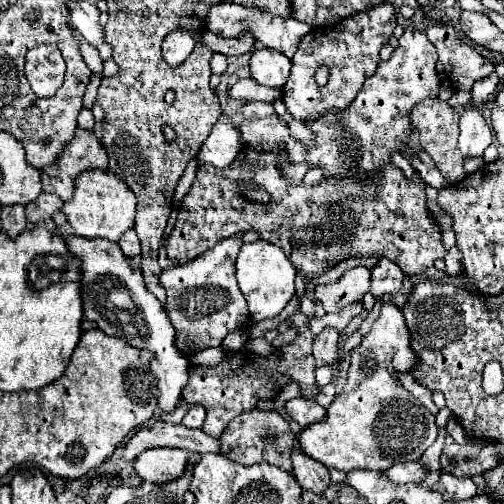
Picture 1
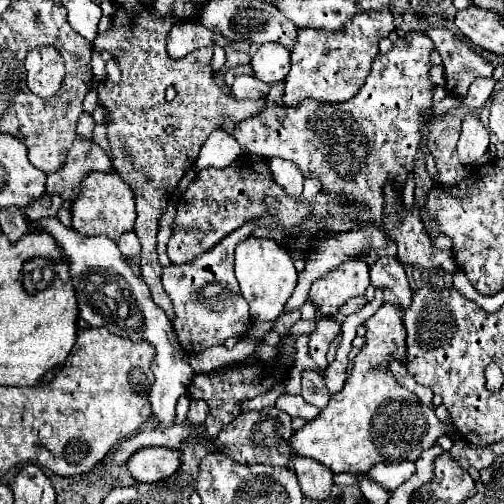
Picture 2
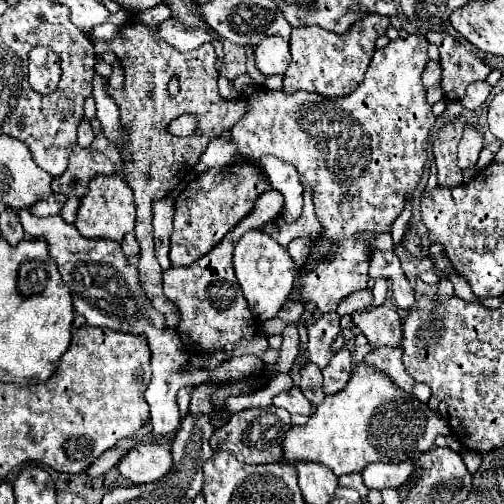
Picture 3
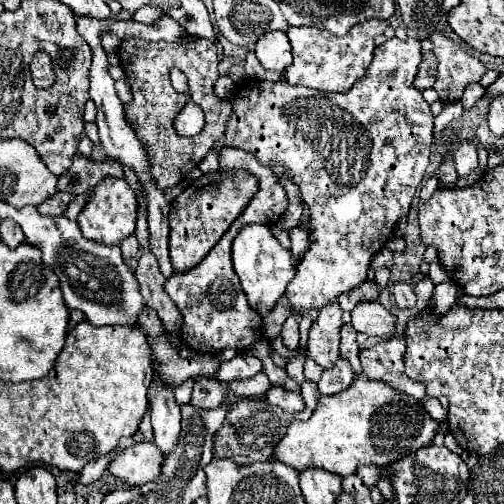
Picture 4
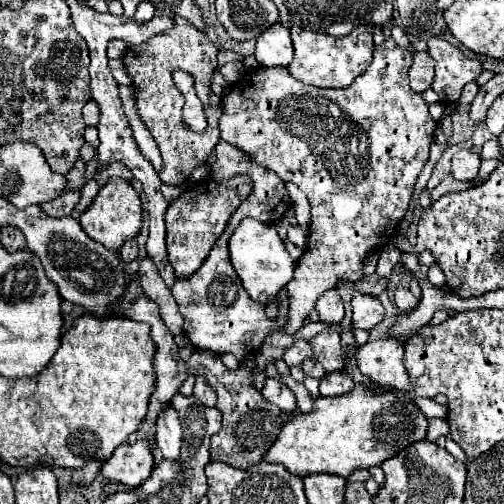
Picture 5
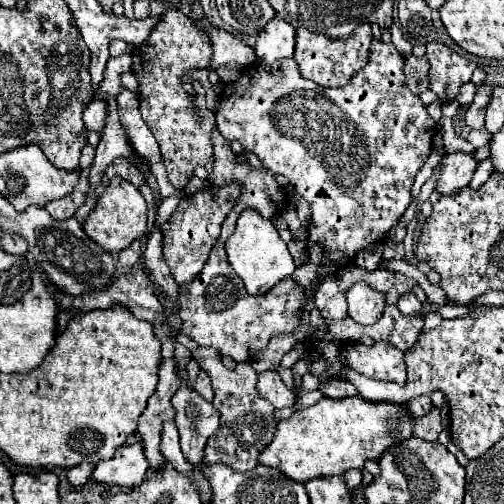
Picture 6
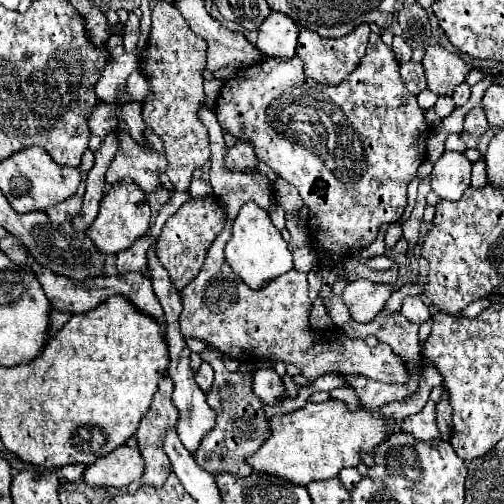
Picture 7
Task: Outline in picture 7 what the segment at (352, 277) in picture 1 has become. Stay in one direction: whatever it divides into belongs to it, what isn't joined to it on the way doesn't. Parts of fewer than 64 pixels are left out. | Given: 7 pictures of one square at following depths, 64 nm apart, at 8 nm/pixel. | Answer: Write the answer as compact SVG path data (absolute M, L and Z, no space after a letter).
M372 34L370 42L368 42L368 50L366 56L360 64L360 68L356 72L352 72L352 76L348 76L348 80L344 80L344 84L336 84L336 86L328 86L328 84L316 84L316 80L310 80L308 76L304 76L304 68L300 64L300 58L276 58L276 60L260 60L244 70L240 70L232 80L226 80L222 84L220 96L218 96L218 108L216 108L216 118L222 126L224 132L230 132L234 138L238 140L248 140L254 146L256 156L268 164L280 178L284 178L286 182L290 182L292 186L296 186L296 190L300 192L304 204L308 206L309 218L307 222L308 230L311 237L311 245L320 261L328 261L328 254L342 254L345 258L350 253L352 246L370 246L374 242L374 238L378 236L380 228L384 224L394 224L400 220L400 216L404 214L406 208L406 190L408 184L414 180L420 164L426 160L426 136L430 136L430 128L424 120L424 110L418 106L416 96L410 94L404 86L404 80L398 72L398 60L394 56L394 50L390 46L386 46L380 40L380 34Z

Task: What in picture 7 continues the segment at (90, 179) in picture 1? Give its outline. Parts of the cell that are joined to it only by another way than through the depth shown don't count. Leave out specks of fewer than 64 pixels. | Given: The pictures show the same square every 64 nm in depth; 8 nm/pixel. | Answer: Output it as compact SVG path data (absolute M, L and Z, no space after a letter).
M120 180L112 184L112 188L104 194L98 216L88 226L86 234L104 254L118 254L122 250L128 250L138 238L142 238L148 230L148 224L150 224L150 206L146 202L146 194L136 184L132 184L132 180Z

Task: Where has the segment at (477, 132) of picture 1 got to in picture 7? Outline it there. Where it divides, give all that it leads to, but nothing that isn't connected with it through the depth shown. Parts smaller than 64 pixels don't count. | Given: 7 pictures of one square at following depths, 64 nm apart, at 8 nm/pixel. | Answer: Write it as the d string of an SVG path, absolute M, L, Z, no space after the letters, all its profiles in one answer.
M444 152L432 168L432 190L444 200L458 200L470 186L472 162L460 152Z

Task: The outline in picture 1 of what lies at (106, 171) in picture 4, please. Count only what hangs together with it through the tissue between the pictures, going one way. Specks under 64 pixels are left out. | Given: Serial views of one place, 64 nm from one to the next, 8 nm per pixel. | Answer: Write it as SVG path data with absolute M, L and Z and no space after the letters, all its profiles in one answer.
M78 128L54 164L42 168L42 190L58 194L62 200L70 200L74 192L74 176L92 168L108 168L106 150L92 130Z

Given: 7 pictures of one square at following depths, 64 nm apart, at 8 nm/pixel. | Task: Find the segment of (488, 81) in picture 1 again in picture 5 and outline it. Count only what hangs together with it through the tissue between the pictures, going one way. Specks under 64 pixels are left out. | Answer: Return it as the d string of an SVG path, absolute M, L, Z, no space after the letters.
M476 82L466 84L466 86L464 86L464 92L462 92L460 100L458 100L458 104L472 104L472 100L474 100L476 94L478 94L478 90L480 90L480 86L478 86Z

